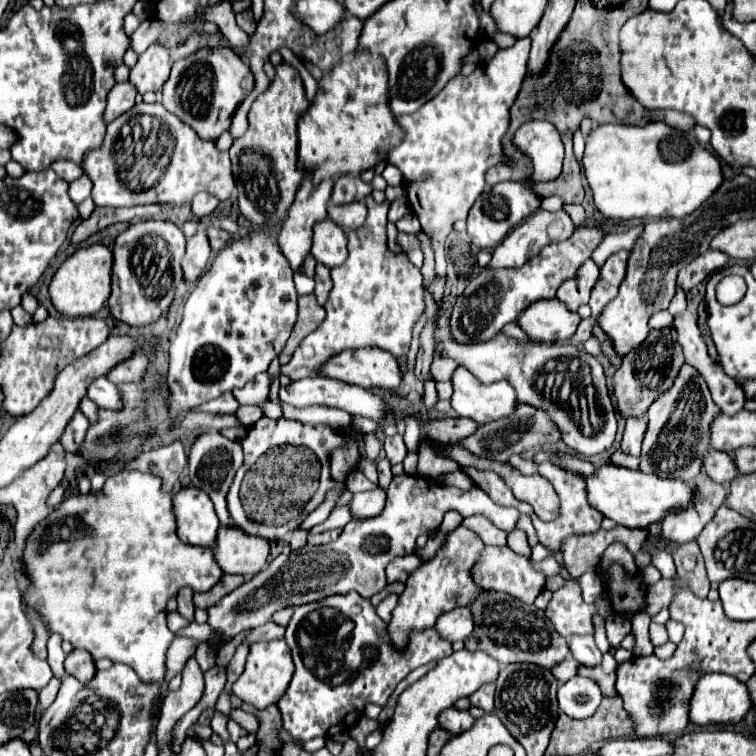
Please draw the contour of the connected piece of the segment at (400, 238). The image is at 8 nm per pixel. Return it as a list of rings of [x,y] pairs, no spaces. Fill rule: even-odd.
[[[399,233],[399,235],[397,235],[397,243],[401,245],[403,251],[419,249],[419,239],[417,239],[415,235],[409,235],[409,233]]]

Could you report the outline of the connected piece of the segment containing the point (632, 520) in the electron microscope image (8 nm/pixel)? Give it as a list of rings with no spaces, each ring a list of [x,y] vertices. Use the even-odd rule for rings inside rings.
[[[603,465],[595,475],[587,477],[589,503],[599,509],[605,517],[629,529],[647,529],[651,523],[661,521],[665,515],[675,511],[685,511],[695,495],[695,485],[683,483],[679,479],[659,479],[657,475],[645,475],[641,471]]]

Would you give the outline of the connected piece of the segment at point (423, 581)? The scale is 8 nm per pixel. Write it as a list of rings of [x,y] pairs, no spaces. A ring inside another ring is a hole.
[[[457,527],[455,531],[449,533],[445,547],[441,547],[429,563],[421,565],[407,579],[405,591],[399,595],[399,603],[393,609],[393,619],[387,627],[389,637],[391,637],[391,647],[395,651],[403,651],[407,647],[411,631],[431,629],[443,611],[451,611],[455,607],[465,607],[477,597],[479,587],[473,583],[469,573],[481,553],[481,549],[483,549],[483,541],[473,531],[469,531],[465,527]]]

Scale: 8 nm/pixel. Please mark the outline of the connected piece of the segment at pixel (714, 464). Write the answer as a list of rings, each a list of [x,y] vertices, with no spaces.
[[[707,451],[707,455],[703,455],[703,475],[707,475],[711,481],[725,485],[729,483],[733,477],[739,475],[731,455],[723,453],[723,451]]]

